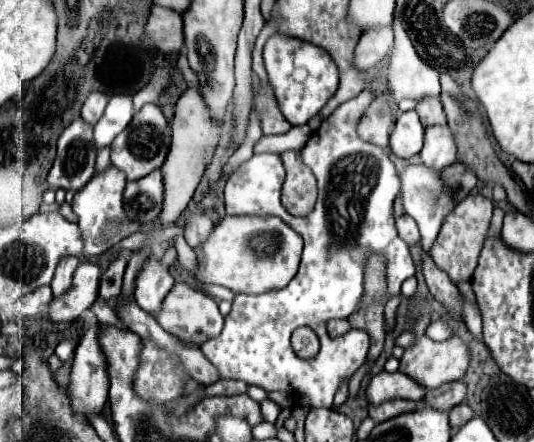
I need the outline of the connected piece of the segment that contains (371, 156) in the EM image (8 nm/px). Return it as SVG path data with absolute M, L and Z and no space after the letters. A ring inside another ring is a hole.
M364 89L354 99L342 103L324 123L318 131L312 133L310 141L302 149L300 157L312 170L318 188L316 207L306 217L290 215L281 204L281 189L285 179L285 169L280 155L273 153L258 153L252 155L248 161L242 163L230 177L224 187L224 201L226 201L226 215L257 215L276 216L284 219L290 227L296 227L296 231L304 239L304 253L302 263L296 273L296 277L280 291L268 291L262 295L236 295L232 303L232 311L228 313L224 321L224 329L216 339L210 339L200 345L206 359L220 371L220 379L236 379L244 381L248 385L258 385L266 391L282 391L282 393L300 393L306 395L310 401L308 405L312 409L316 407L332 407L334 395L342 381L350 379L358 367L366 361L366 353L370 347L370 337L366 331L350 329L344 337L332 339L326 333L326 321L332 318L348 318L360 305L364 297L364 269L372 253L382 253L386 259L386 299L389 300L400 295L400 285L408 277L414 275L414 261L410 257L408 243L404 243L394 227L392 217L392 203L400 189L400 179L396 173L394 163L390 161L386 149L380 149L376 145L364 143L356 135L356 123L360 121L360 115L364 115L366 107L372 103L374 93ZM298 327L310 327L318 339L320 339L320 351L314 359L300 359L292 345L290 337L292 331Z

